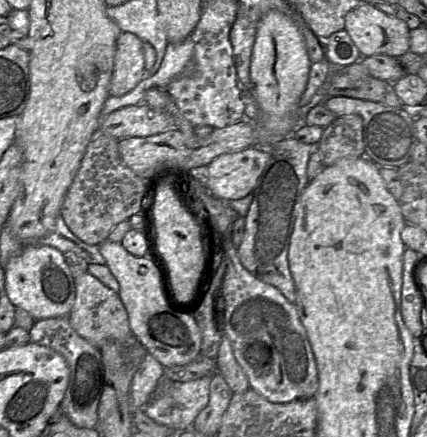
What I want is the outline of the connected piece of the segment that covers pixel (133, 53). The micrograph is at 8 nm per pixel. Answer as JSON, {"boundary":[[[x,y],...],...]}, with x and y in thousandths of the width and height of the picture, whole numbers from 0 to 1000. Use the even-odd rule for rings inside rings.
{"boundary":[[[283,73],[272,94],[258,220],[286,220],[333,185],[340,160],[335,94],[307,73]]]}

